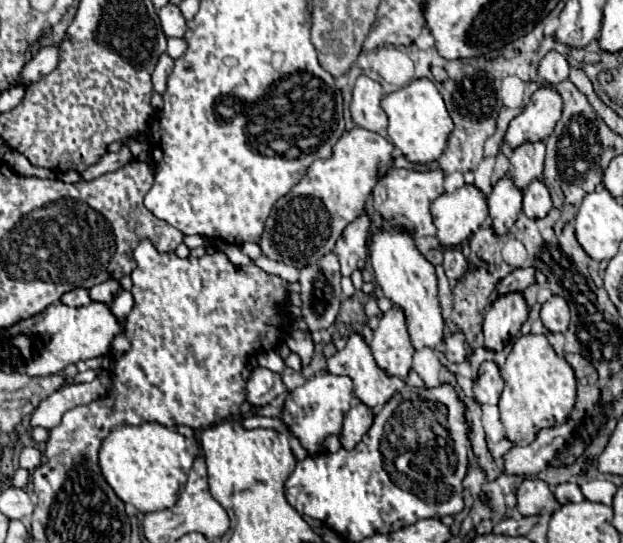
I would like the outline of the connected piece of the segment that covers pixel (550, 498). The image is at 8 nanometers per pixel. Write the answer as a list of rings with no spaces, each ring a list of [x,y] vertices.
[[[524,478],[516,490],[518,512],[522,516],[542,516],[552,514],[556,508],[556,498],[550,492],[548,484],[540,478]]]

